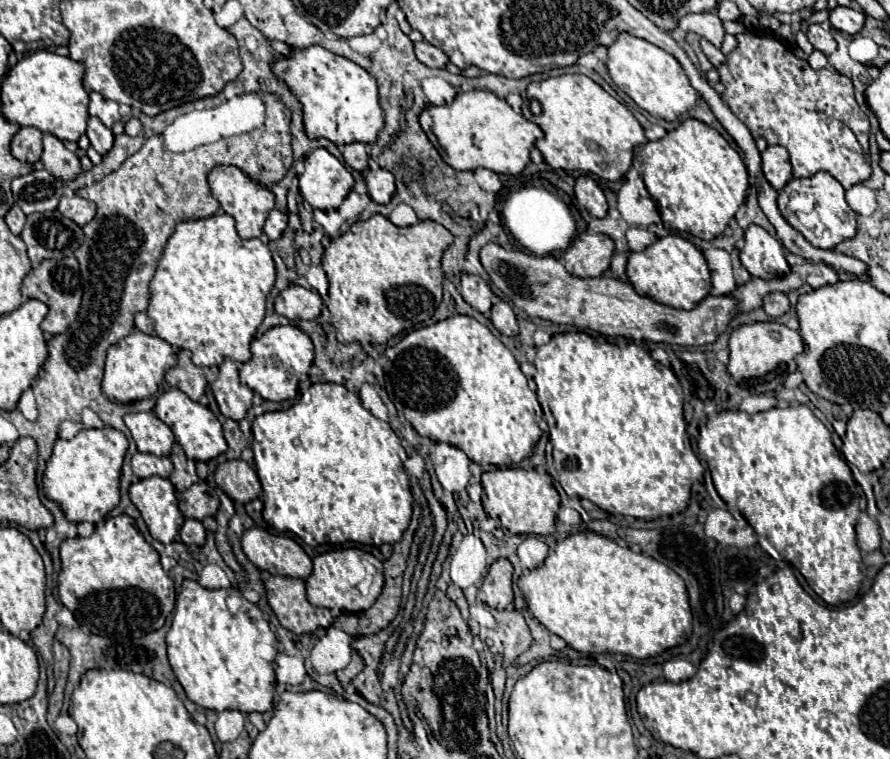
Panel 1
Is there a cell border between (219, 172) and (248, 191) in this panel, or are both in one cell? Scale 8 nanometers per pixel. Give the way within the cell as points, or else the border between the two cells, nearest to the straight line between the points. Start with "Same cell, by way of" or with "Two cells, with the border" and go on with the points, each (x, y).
Same cell, by way of (244, 190)

